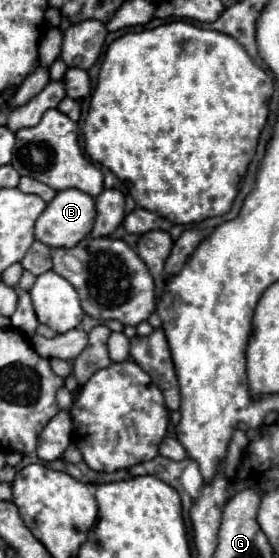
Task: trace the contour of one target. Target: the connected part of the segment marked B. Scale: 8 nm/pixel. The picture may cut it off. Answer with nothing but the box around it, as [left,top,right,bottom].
[36,188,96,248]

